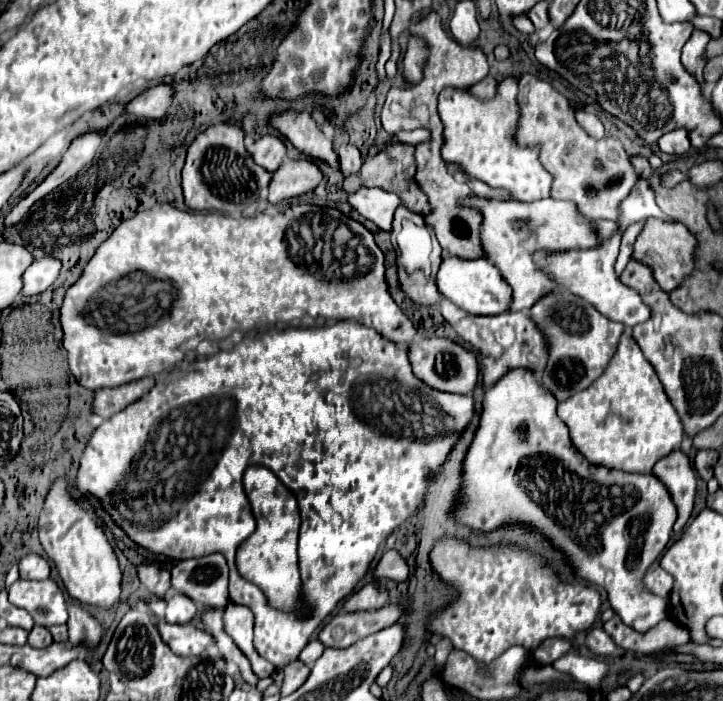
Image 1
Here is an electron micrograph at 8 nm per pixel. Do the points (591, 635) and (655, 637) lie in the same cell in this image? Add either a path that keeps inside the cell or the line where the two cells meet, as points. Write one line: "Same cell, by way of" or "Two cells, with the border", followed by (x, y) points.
Two cells, with the border (603, 627), (603, 629), (613, 638), (613, 641), (615, 641), (615, 643), (619, 645), (620, 648), (623, 648), (625, 651)

